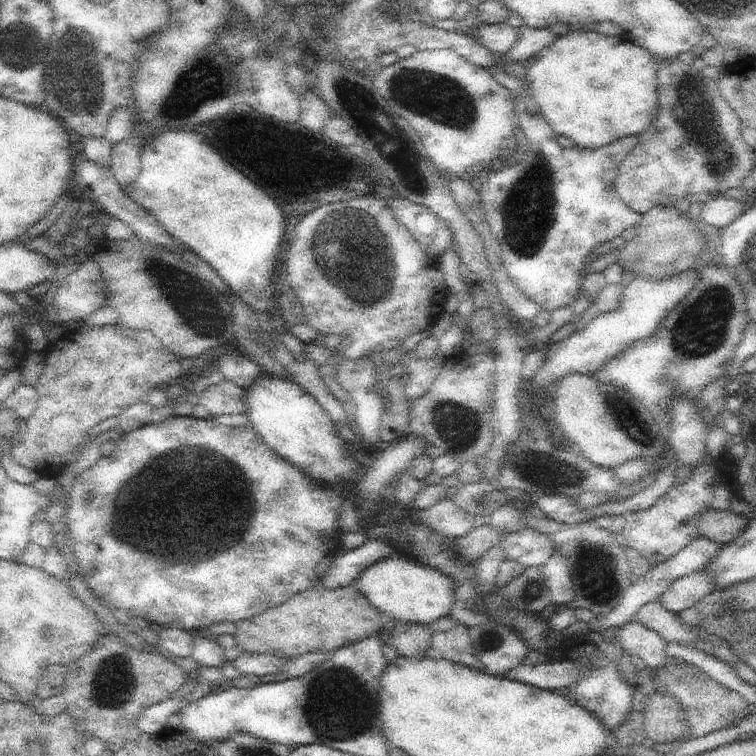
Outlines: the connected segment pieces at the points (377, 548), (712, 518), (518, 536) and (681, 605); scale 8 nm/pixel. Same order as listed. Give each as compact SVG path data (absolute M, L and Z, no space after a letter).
M384 538L368 539L363 546L348 549L341 556L333 558L331 566L319 582L327 589L346 586L356 582L367 566L381 558L390 557L392 553L401 552Z
M707 508L700 514L697 529L700 535L724 546L735 539L750 522L744 515L726 510Z
M528 526L517 532L509 532L498 545L503 546L506 559L518 561L525 568L531 566L543 568L556 551L548 535Z
M704 570L696 571L676 579L659 601L667 611L678 615L685 608L694 608L697 602L714 590L713 577Z

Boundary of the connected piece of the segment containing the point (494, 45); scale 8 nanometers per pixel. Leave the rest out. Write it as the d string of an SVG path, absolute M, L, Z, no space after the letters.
M508 21L490 24L478 22L476 27L477 41L499 57L503 57L519 37L519 29L510 25Z

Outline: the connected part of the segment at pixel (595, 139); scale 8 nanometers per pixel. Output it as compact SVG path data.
M579 26L575 27L573 31L568 32L562 37L556 39L556 42L552 43L545 51L543 51L538 57L536 63L528 70L528 82L529 88L533 92L533 97L536 99L537 105L540 107L542 116L546 119L546 122L562 136L567 136L574 142L575 145L596 150L597 148L609 145L611 142L624 138L630 135L639 135L644 129L647 129L656 120L659 114L659 98L657 93L658 88L658 73L659 66L656 59L646 50L644 47L633 43L625 38L623 35L607 36L595 31L583 30Z

